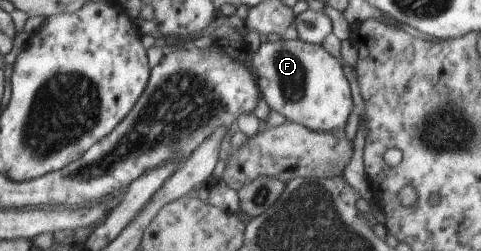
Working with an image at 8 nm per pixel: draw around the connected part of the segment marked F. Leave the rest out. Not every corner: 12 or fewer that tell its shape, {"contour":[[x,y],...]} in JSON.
{"contour":[[268,37],[252,56],[269,110],[337,132],[353,110],[321,45]]}

